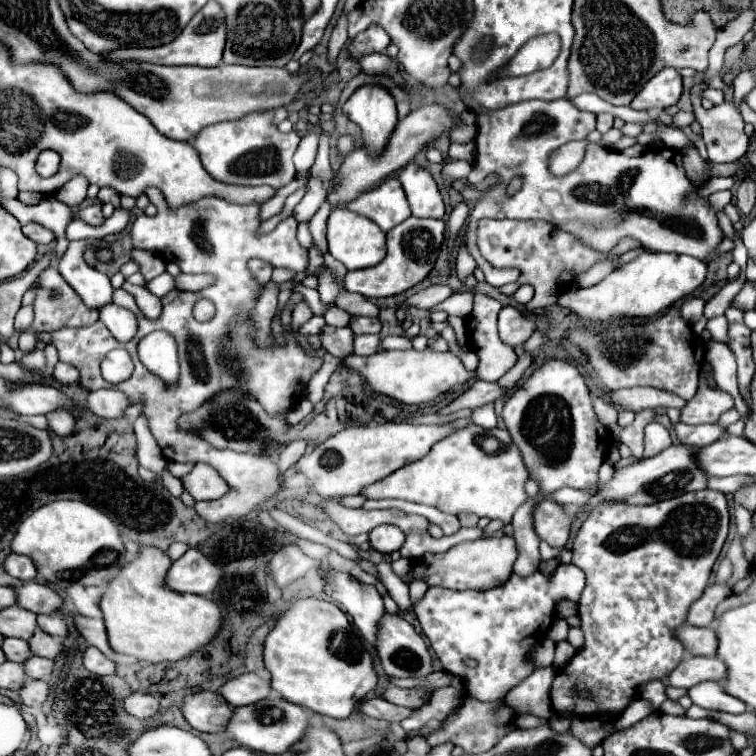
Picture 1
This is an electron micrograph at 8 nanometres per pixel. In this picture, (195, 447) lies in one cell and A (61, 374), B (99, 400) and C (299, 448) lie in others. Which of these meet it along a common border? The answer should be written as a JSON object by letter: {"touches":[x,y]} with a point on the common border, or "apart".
{"A":{"touches":[73,366]},"B":{"touches":[126,393]},"C":{"touches":[277,466]}}

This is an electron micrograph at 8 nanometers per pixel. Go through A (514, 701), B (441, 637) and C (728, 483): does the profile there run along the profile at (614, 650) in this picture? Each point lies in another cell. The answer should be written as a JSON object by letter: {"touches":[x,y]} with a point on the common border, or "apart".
{"A":{"touches":[549,691]},"B":{"touches":[584,578]},"C":{"touches":[719,491]}}

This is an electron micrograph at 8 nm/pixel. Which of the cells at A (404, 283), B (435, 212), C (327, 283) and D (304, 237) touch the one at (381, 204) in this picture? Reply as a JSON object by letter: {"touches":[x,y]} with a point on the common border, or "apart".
{"A":{"touches":[397,224]},"B":{"touches":[405,196]},"C":"apart","D":"apart"}

